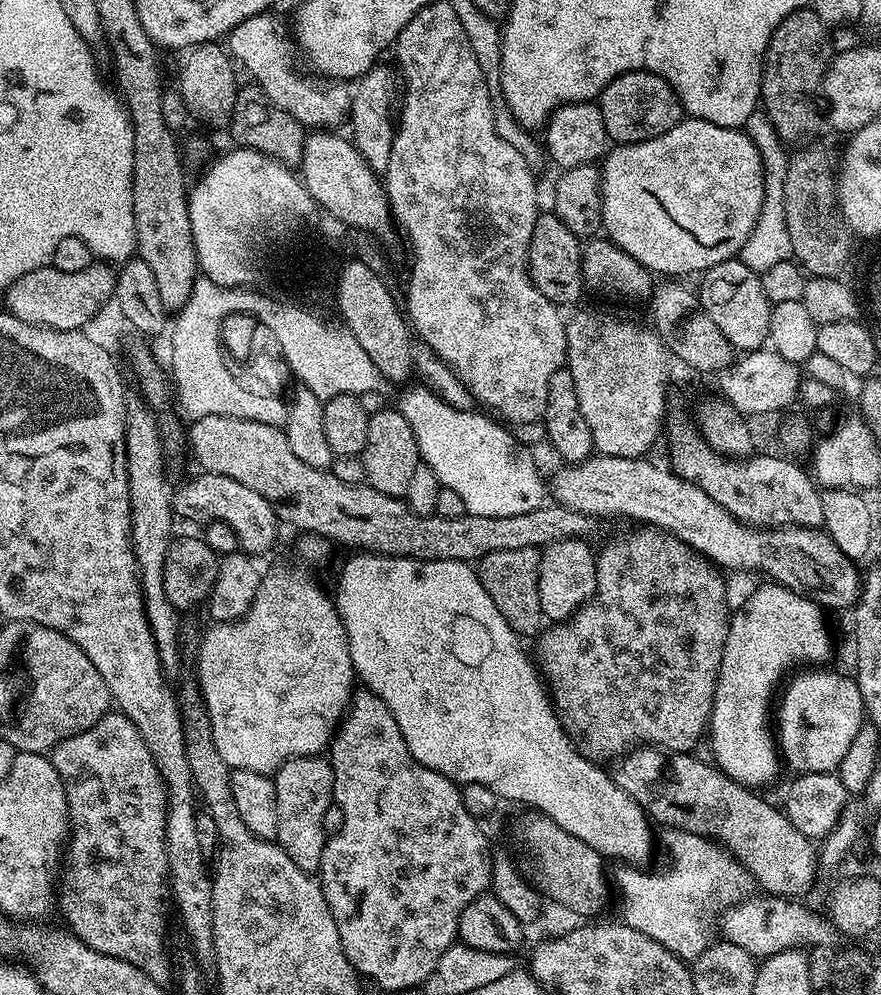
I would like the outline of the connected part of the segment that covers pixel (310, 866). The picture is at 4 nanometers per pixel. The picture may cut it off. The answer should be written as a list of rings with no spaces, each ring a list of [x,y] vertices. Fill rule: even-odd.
[[[323,755],[295,756],[290,758],[274,773],[276,782],[276,809],[278,810],[278,830],[275,843],[302,871],[316,874],[320,871],[322,850],[326,833],[322,818],[333,804],[332,787],[334,774],[332,765]]]

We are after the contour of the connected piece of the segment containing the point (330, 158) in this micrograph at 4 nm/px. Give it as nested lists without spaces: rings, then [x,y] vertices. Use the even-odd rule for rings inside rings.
[[[312,130],[305,135],[298,175],[306,191],[331,219],[341,220],[349,228],[361,228],[373,237],[394,232],[394,221],[388,207],[381,177],[369,167],[351,139],[344,140],[332,130]]]

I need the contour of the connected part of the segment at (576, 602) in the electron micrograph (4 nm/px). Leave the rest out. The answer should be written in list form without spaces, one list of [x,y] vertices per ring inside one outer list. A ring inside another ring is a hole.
[[[584,538],[559,540],[540,552],[538,566],[538,602],[543,619],[548,622],[563,622],[585,607],[596,593],[596,558]]]

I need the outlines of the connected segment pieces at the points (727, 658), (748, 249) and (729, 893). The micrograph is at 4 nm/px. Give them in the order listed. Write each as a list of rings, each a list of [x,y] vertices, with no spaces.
[[[763,583],[757,586],[750,594],[749,600],[731,613],[726,646],[722,650],[722,662],[716,675],[712,719],[708,721],[707,731],[707,735],[712,736],[713,757],[711,756],[711,759],[715,767],[725,772],[731,780],[737,780],[738,783],[749,786],[770,783],[775,778],[776,771],[782,768],[778,745],[774,739],[773,729],[770,727],[774,697],[782,681],[797,666],[824,666],[827,665],[824,663],[832,656],[832,636],[828,633],[827,622],[824,621],[825,609],[809,596],[790,590],[783,584],[766,583],[768,584]]]
[[[757,110],[752,113],[752,117],[748,119],[746,125],[746,131],[756,149],[759,150],[760,161],[764,167],[764,201],[758,222],[750,234],[750,238],[746,238],[738,259],[746,266],[750,266],[750,270],[761,273],[770,270],[770,266],[774,266],[774,262],[782,262],[792,256],[790,230],[786,230],[786,206],[782,198],[782,182],[786,182],[786,166],[789,155],[786,153],[780,136],[777,135],[774,126],[763,111]]]
[[[668,828],[665,833],[669,864],[661,872],[644,872],[648,870],[640,866],[617,867],[614,888],[620,891],[623,923],[654,938],[681,960],[691,962],[713,943],[721,912],[745,899],[753,891],[754,881],[719,844],[678,828]]]

